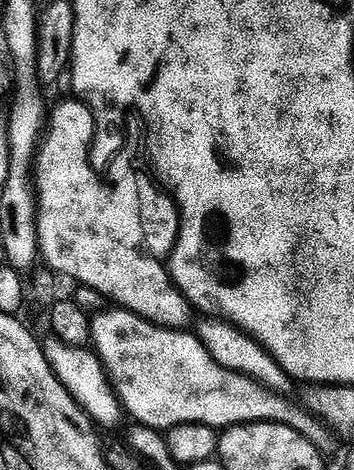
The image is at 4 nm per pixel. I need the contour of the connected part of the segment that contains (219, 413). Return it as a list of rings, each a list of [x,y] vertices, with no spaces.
[[[111,309],[112,311],[100,311],[91,316],[92,341],[96,355],[102,361],[104,372],[108,375],[112,388],[120,398],[123,410],[133,415],[137,424],[167,429],[177,427],[183,423],[201,423],[207,427],[227,429],[229,427],[241,427],[243,423],[281,423],[290,429],[301,433],[311,432],[312,423],[307,410],[302,411],[294,404],[284,399],[281,394],[267,389],[263,384],[240,375],[236,371],[227,371],[204,348],[195,334],[187,335],[184,329],[159,327],[141,315],[135,315],[133,311],[123,309]]]

